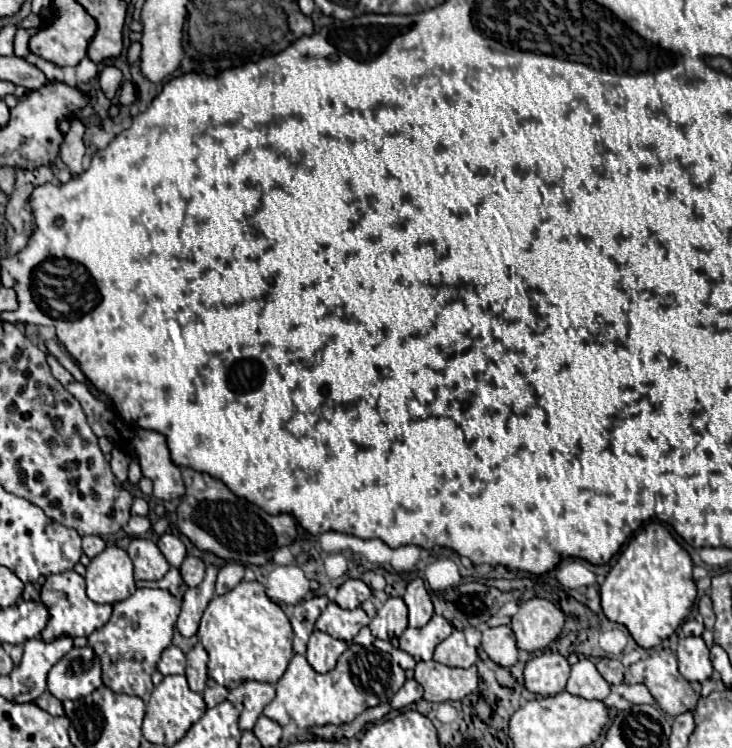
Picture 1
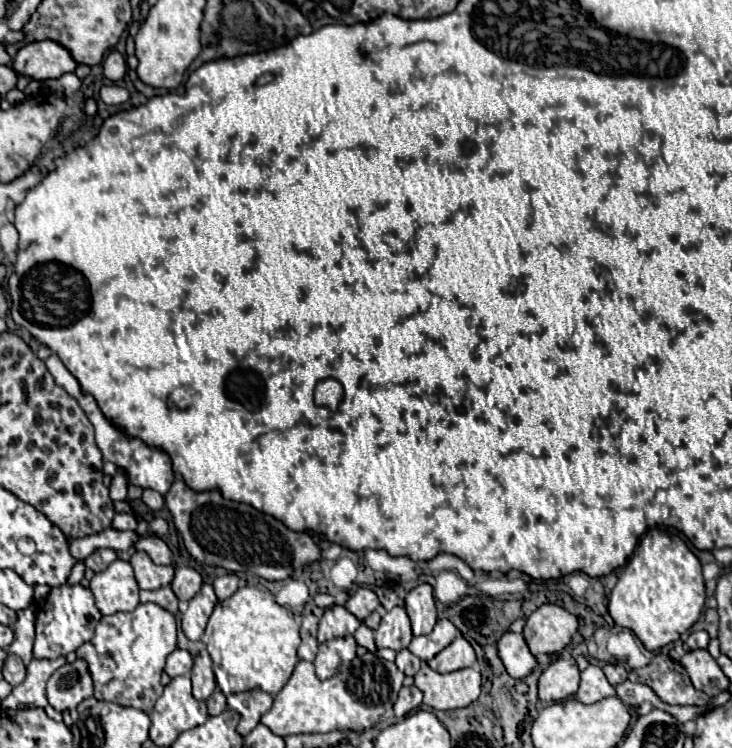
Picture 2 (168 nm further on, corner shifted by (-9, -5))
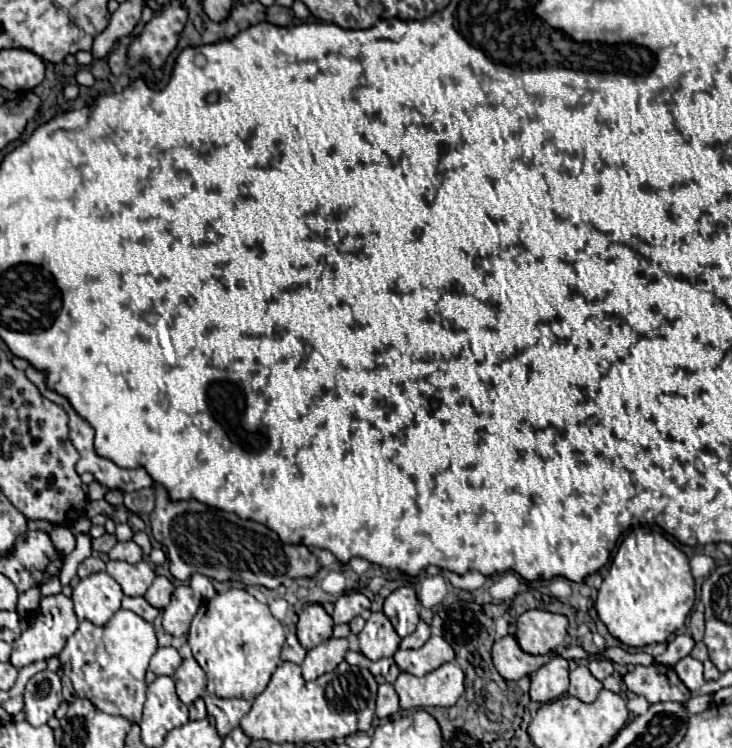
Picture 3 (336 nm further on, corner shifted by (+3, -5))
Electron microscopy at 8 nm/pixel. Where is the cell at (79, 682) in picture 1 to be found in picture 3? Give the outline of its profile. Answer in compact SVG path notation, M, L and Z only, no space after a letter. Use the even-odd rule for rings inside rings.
M44 670L38 672L30 678L26 692L24 692L24 710L26 710L26 720L32 726L42 726L58 706L62 704L62 682L56 672Z

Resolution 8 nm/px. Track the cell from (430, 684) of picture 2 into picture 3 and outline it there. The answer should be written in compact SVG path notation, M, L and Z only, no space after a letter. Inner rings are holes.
M454 662L444 664L422 678L402 672L394 682L394 688L400 696L400 706L406 710L426 706L448 708L464 694L464 672Z

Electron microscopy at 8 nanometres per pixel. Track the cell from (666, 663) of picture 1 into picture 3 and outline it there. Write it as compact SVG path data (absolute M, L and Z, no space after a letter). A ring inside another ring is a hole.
M664 664L634 666L632 672L624 674L624 684L630 692L644 696L650 704L654 702L680 702L684 704L692 694L682 684L674 668Z

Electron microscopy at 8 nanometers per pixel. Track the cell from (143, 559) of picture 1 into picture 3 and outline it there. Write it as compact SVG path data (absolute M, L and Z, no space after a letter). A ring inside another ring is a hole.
M110 560L106 564L108 574L122 586L122 592L126 596L144 596L150 588L152 580L156 578L154 568L144 560L138 564L128 564L122 560Z

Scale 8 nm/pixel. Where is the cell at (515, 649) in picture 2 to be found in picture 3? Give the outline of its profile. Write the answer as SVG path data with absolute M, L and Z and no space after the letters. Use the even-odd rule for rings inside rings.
M504 636L492 646L492 660L496 670L504 680L520 680L522 676L534 674L542 664L546 664L556 652L550 656L532 656L520 650L514 636Z

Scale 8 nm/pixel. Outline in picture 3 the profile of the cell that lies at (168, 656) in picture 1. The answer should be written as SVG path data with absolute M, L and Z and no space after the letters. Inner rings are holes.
M158 648L158 652L150 660L150 670L156 676L174 676L182 658L176 648Z

